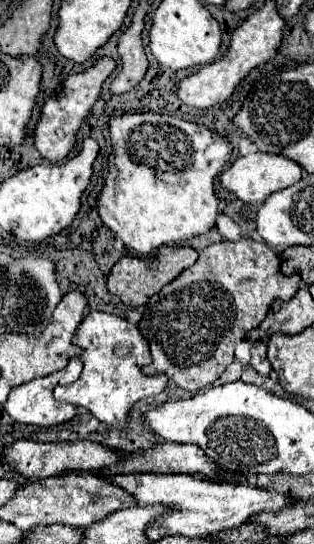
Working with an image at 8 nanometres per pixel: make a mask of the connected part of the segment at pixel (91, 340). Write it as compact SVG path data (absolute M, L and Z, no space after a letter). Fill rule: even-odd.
M90 310L82 318L80 326L76 328L72 342L74 342L74 346L82 348L80 360L84 362L84 370L74 384L56 386L54 398L62 400L62 402L70 402L74 406L84 406L100 422L104 422L108 426L114 426L114 428L126 426L128 410L140 398L160 394L166 388L168 378L164 374L148 376L142 372L142 366L150 364L150 350L148 350L148 342L144 340L142 332L134 324L130 324L114 314ZM114 346L130 346L132 352L126 358L120 358L114 354Z

